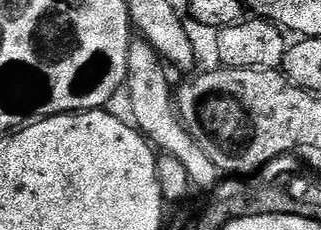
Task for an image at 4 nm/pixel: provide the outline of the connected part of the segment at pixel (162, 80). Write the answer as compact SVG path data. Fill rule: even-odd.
M142 38L132 39L125 81L125 96L127 92L127 100L131 103L130 119L134 127L138 128L162 155L172 156L177 162L181 162L185 174L189 176L196 189L210 190L221 179L219 167L209 159L205 150L201 150L201 146L197 146L197 142L193 142L189 130L185 130L185 126L179 120L175 111L173 84L167 81L166 71L168 72L168 69L154 46Z

